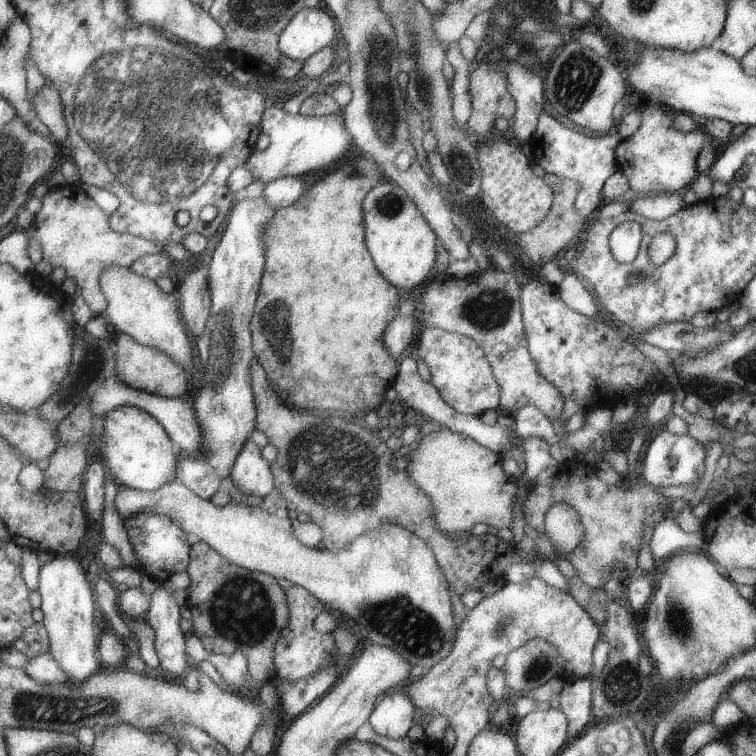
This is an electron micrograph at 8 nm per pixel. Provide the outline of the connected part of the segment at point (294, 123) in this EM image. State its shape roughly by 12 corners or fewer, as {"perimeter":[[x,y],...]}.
{"perimeter":[[273,106],[272,143],[246,165],[265,188],[326,170],[356,150],[343,112]]}

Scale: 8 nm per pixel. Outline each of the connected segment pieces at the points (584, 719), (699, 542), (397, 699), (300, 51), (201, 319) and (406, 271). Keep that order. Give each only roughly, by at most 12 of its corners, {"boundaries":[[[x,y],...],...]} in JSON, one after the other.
{"boundaries":[[[592,676],[565,683],[560,710],[570,740],[593,723]],[[674,519],[653,526],[653,558],[680,548],[703,550],[703,529],[687,533]],[[390,690],[367,724],[380,736],[404,739],[416,706],[404,690]],[[326,8],[289,20],[281,49],[306,62],[334,44],[338,26]],[[210,264],[182,282],[181,312],[198,342],[213,315]],[[393,181],[364,200],[365,243],[409,292],[434,268],[437,234]]]}

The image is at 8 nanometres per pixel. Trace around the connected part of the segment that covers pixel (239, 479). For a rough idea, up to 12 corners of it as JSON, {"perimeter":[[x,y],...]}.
{"perimeter":[[246,443],[231,478],[244,495],[277,489],[260,444]]}

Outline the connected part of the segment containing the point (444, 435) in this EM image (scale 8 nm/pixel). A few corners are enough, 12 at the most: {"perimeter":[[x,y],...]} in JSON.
{"perimeter":[[441,427],[407,457],[443,533],[511,525],[500,454]]}

